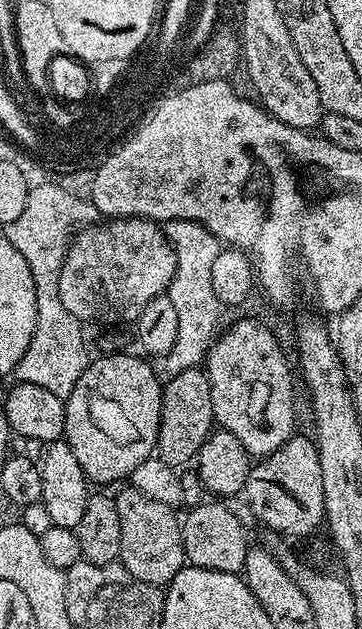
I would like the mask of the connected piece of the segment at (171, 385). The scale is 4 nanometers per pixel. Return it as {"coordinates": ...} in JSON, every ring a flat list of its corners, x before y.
{"coordinates":[[193,367,184,369,184,373,169,376,162,389,162,416,156,448,157,458,164,460,169,467,175,469,193,464,198,458,199,449,215,427,212,413,212,385,208,385,205,370,202,367]]}

